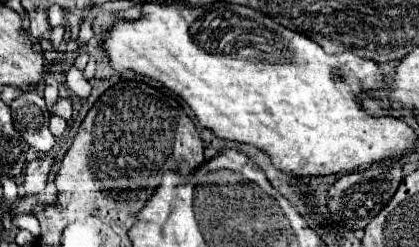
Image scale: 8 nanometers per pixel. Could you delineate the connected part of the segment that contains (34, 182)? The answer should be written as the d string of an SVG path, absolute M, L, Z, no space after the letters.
M42 155L42 157L34 159L34 161L26 167L26 171L24 171L24 185L22 185L26 195L40 193L40 191L46 187L46 179L48 179L52 161L54 161L54 157Z

